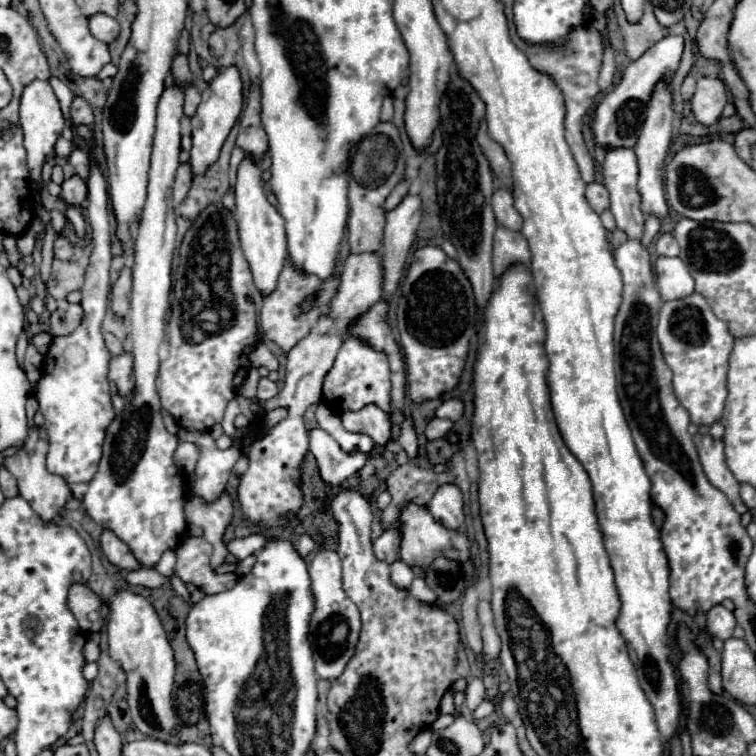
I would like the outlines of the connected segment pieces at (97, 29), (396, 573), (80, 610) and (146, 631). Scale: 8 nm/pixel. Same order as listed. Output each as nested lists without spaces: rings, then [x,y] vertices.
[[[97,13],[95,17],[89,19],[89,29],[97,39],[101,39],[105,43],[115,41],[119,35],[119,23],[113,17],[107,17],[103,13]]]
[[[403,561],[391,563],[391,581],[395,585],[399,585],[401,589],[409,589],[411,587],[411,581],[413,581],[411,567],[407,563],[403,563]]]
[[[75,583],[71,589],[69,589],[69,597],[67,597],[67,605],[71,609],[71,613],[75,615],[75,619],[79,621],[81,629],[87,631],[87,633],[95,633],[103,627],[103,623],[97,623],[93,617],[99,615],[103,611],[103,599],[93,593],[87,585],[79,585]]]
[[[119,589],[111,595],[107,611],[109,655],[119,661],[127,673],[127,703],[135,727],[147,737],[161,739],[165,743],[177,743],[173,735],[175,713],[171,709],[175,661],[159,615],[143,595],[125,589]]]

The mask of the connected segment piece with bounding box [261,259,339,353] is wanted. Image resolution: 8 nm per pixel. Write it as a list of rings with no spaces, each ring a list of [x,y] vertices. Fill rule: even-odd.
[[[287,259],[285,261],[285,267],[281,271],[281,277],[279,277],[279,283],[277,283],[277,289],[263,297],[263,305],[261,305],[261,331],[263,331],[263,337],[269,339],[269,341],[275,341],[285,353],[291,351],[297,341],[301,341],[303,337],[307,337],[307,333],[311,331],[311,327],[315,325],[315,321],[327,311],[327,303],[331,301],[331,297],[335,295],[335,289],[339,285],[339,277],[331,277],[329,281],[321,281],[317,277],[311,277],[311,275],[305,275],[305,273],[297,273],[291,265],[291,261]],[[313,293],[319,293],[317,299],[315,299],[315,307],[309,311],[309,313],[301,313],[301,303],[311,297]]]

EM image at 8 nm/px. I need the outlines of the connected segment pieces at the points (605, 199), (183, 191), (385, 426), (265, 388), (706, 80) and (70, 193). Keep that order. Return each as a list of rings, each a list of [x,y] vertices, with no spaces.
[[[591,183],[591,185],[587,185],[587,201],[589,201],[589,205],[593,207],[593,211],[595,213],[603,213],[605,209],[609,209],[609,193],[607,193],[607,189],[605,189],[605,185],[601,185],[601,183]]]
[[[181,163],[175,175],[175,185],[173,185],[173,199],[175,203],[181,203],[187,195],[187,191],[191,189],[193,183],[193,173],[191,173],[191,165],[189,163]]]
[[[365,405],[359,411],[341,413],[341,423],[349,433],[365,433],[377,445],[387,445],[391,435],[391,423],[383,409],[377,405]]]
[[[261,377],[259,387],[257,387],[257,399],[267,401],[267,399],[271,399],[275,395],[277,395],[277,385],[273,381],[269,381],[267,377]]]
[[[703,77],[697,81],[697,91],[691,99],[693,115],[703,125],[715,125],[727,103],[725,85],[717,77]]]
[[[73,175],[71,179],[65,179],[61,185],[61,195],[59,195],[67,205],[81,205],[87,199],[87,185],[83,183],[81,177]]]

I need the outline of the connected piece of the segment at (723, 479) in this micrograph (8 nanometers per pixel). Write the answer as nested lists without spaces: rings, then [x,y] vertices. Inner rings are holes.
[[[697,433],[695,435],[695,447],[699,451],[699,459],[701,459],[703,471],[705,471],[707,479],[711,481],[711,485],[721,489],[729,497],[729,501],[733,503],[737,513],[749,511],[747,505],[739,497],[739,481],[733,477],[733,473],[729,471],[729,467],[725,463],[723,441],[721,439],[713,439],[711,435]]]

